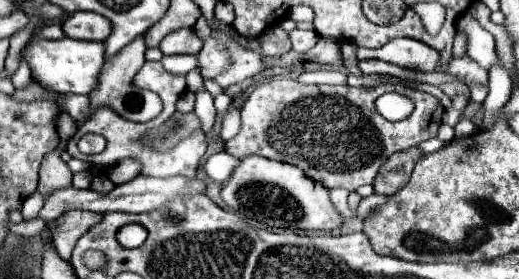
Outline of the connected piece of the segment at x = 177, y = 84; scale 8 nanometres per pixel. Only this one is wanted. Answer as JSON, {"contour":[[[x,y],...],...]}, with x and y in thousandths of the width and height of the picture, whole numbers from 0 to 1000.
{"contour":[[[281,219],[277,240],[262,262],[258,305],[270,319],[289,319],[308,341],[316,391],[297,434],[324,434],[339,398],[339,362],[358,326],[358,276],[320,262],[320,247],[312,247],[312,226]]]}

